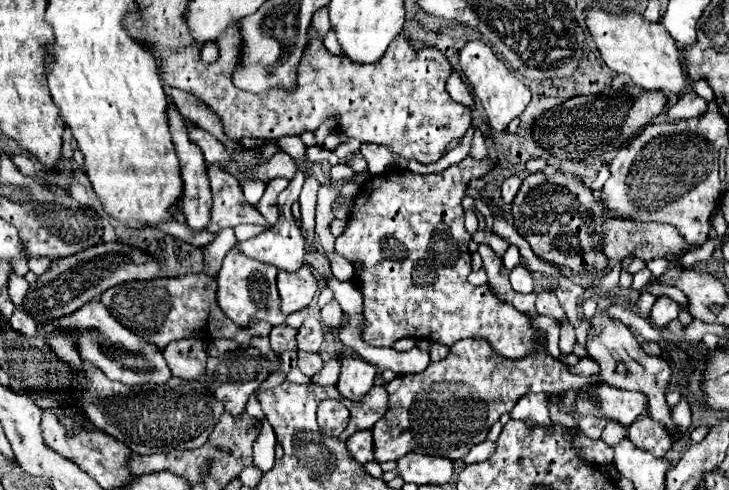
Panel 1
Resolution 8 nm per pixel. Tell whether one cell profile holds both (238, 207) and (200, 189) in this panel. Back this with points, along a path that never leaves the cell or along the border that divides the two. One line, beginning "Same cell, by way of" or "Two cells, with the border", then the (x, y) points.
Two cells, with the border (207, 168), (209, 182), (211, 185), (211, 192), (213, 195), (211, 221), (209, 222), (207, 230)

